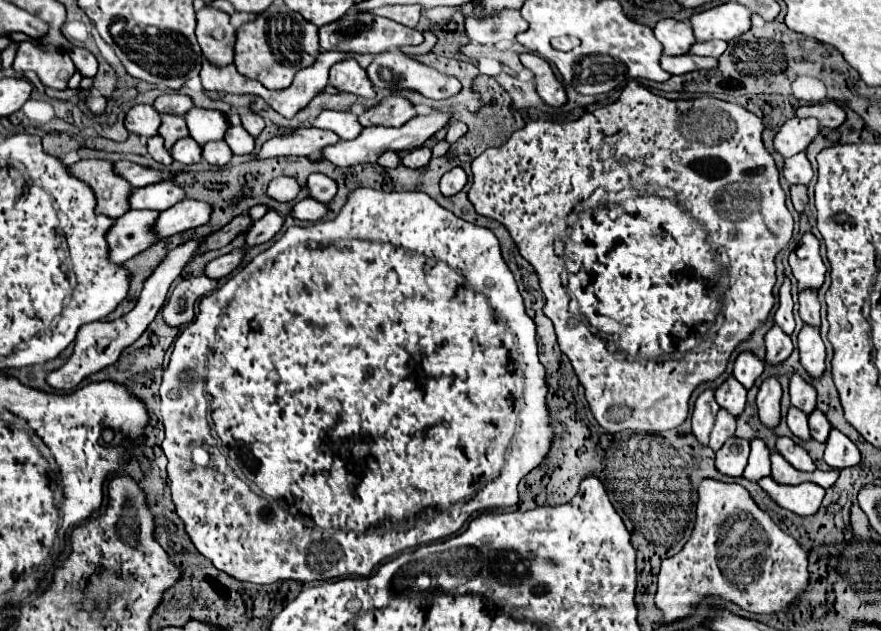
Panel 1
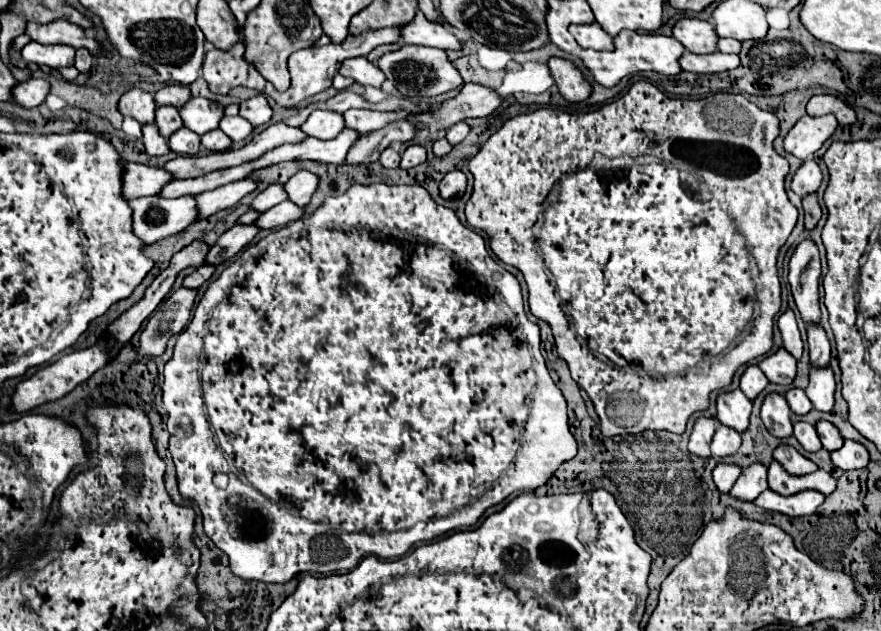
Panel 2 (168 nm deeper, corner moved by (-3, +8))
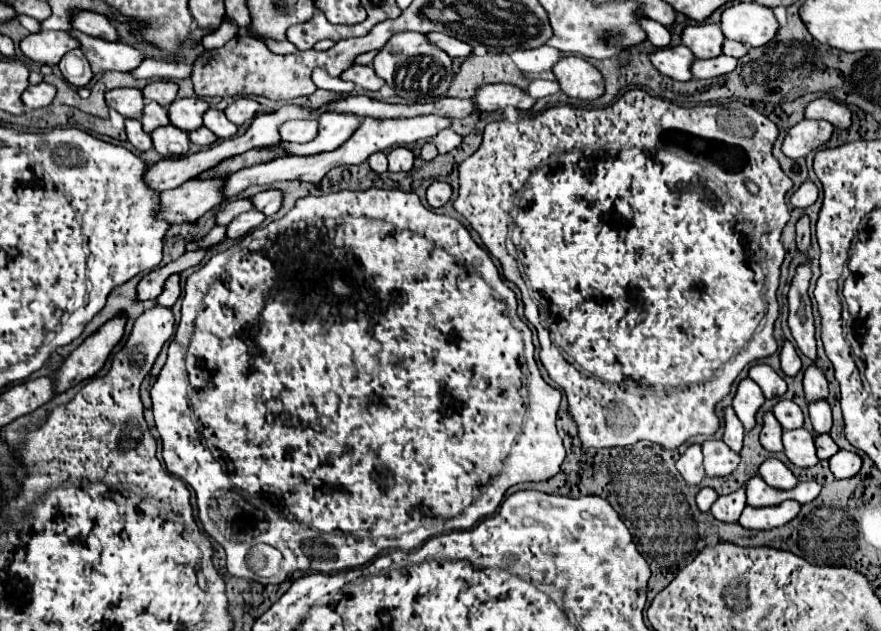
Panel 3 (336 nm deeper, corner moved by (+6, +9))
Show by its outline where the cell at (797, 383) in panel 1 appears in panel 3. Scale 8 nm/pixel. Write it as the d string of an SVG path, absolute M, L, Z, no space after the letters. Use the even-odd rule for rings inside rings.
M781 399L775 407L773 407L773 413L777 417L777 421L781 423L781 427L787 431L787 429L797 429L803 425L803 413L799 409L797 403L793 401L787 401L787 399Z

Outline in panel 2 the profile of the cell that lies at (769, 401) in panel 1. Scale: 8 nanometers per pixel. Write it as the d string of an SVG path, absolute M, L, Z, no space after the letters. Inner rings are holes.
M768 394L762 404L762 422L766 430L776 438L790 438L792 436L792 422L790 422L790 408L784 396Z

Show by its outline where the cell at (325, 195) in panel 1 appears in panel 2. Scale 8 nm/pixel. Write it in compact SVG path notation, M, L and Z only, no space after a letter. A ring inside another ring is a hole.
M308 170L296 172L296 174L284 184L284 190L286 190L286 194L288 194L288 200L294 202L294 204L300 206L300 208L306 206L306 204L310 202L310 198L312 198L314 190L316 190L316 182L318 182L316 174L308 172Z

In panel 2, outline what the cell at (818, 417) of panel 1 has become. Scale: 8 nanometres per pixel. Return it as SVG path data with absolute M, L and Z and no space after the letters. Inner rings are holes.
M820 420L818 426L816 426L816 430L818 430L818 436L820 436L820 440L822 440L824 450L834 452L834 450L838 450L838 448L844 444L844 438L842 438L840 432L836 430L836 426L832 426L830 422Z

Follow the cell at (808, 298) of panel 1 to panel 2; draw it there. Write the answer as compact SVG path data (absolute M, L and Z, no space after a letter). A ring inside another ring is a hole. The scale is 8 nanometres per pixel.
M808 326L808 346L810 346L810 366L824 368L830 364L830 342L822 326Z

